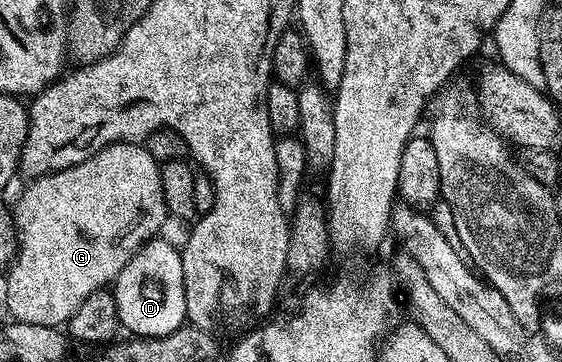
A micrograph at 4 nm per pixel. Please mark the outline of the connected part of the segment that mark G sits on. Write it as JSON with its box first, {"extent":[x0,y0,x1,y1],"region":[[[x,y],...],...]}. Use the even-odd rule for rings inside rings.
{"extent":[20,143,167,315],"region":[[[139,143],[110,144],[82,163],[69,165],[64,171],[41,176],[42,181],[44,181],[44,210],[32,210],[32,224],[28,224],[26,233],[20,236],[20,244],[26,248],[26,290],[40,290],[40,306],[56,306],[56,312],[70,312],[74,315],[89,296],[105,289],[117,279],[119,273],[138,252],[138,249],[157,233],[155,230],[161,224],[162,216],[167,215],[162,184],[159,181],[159,170],[158,162],[148,154],[143,145]]]}

